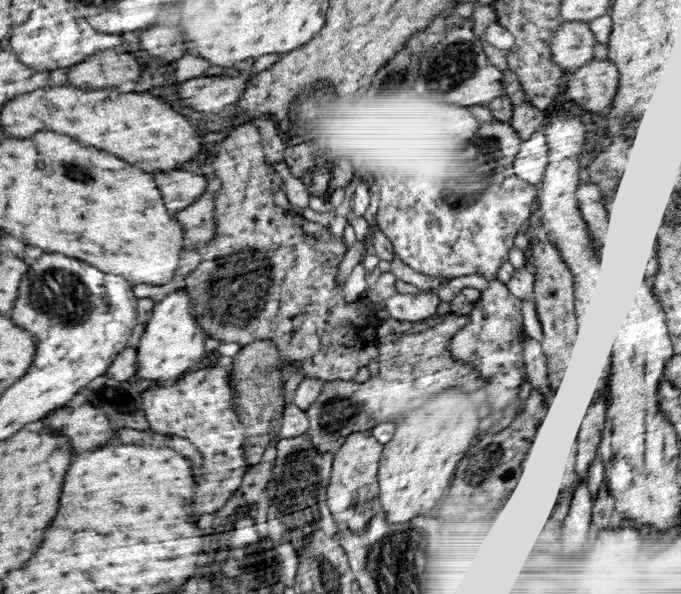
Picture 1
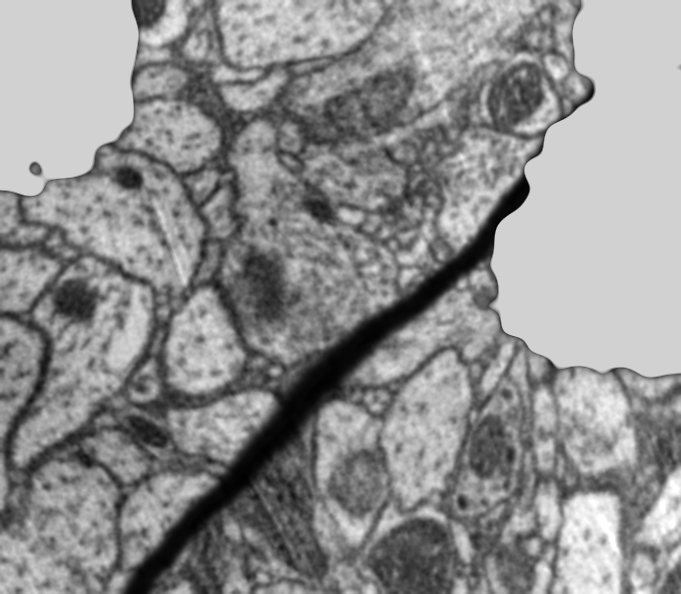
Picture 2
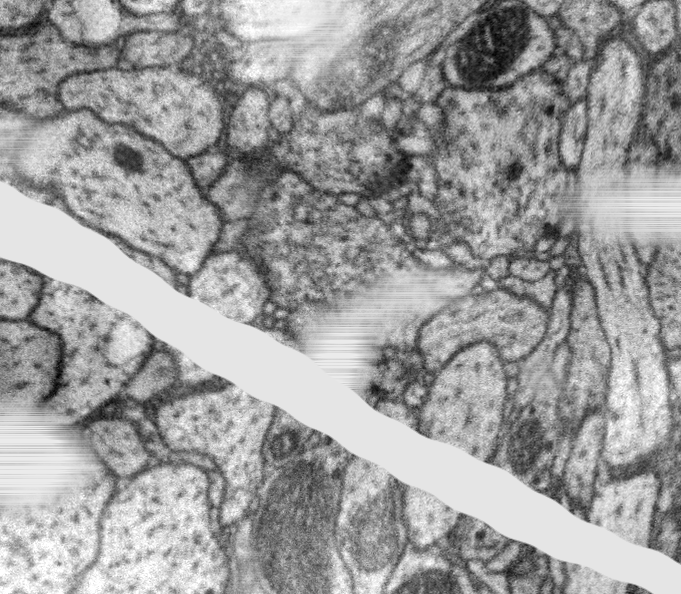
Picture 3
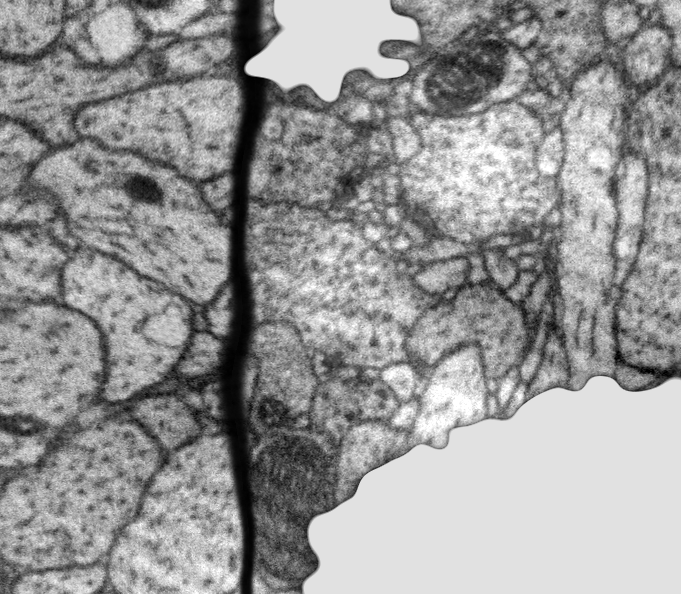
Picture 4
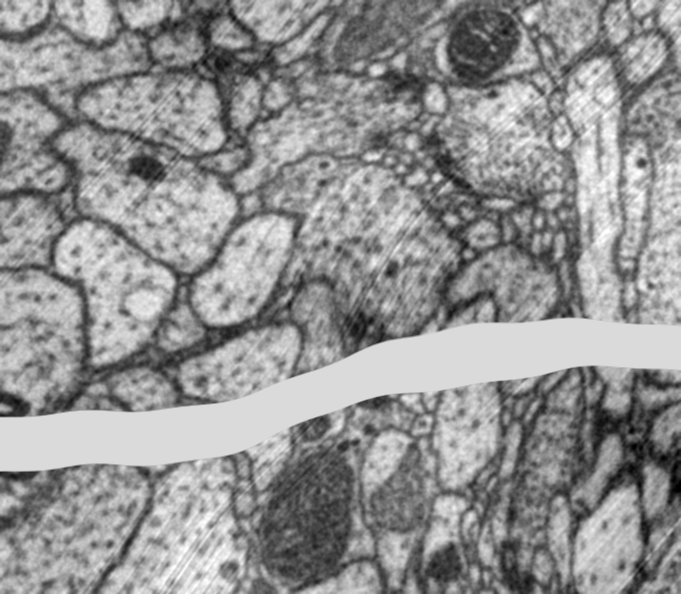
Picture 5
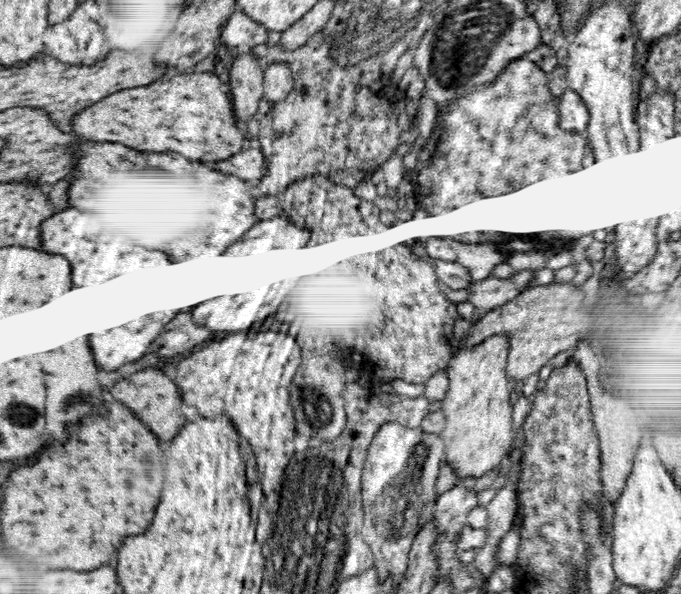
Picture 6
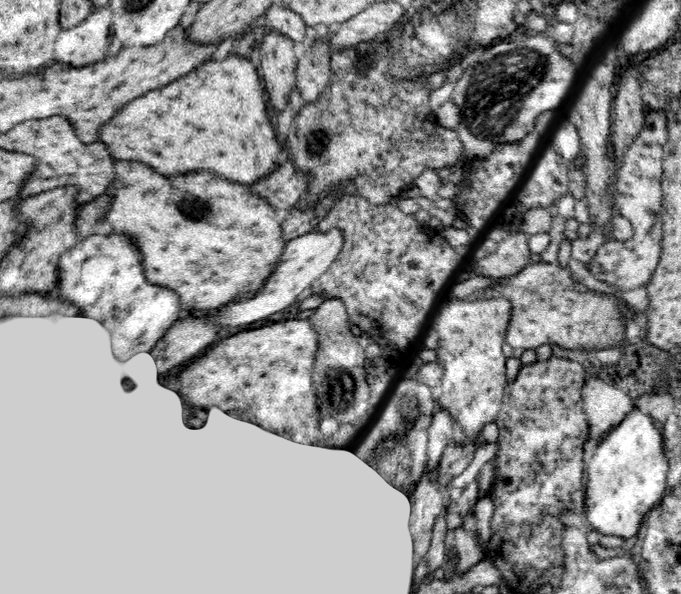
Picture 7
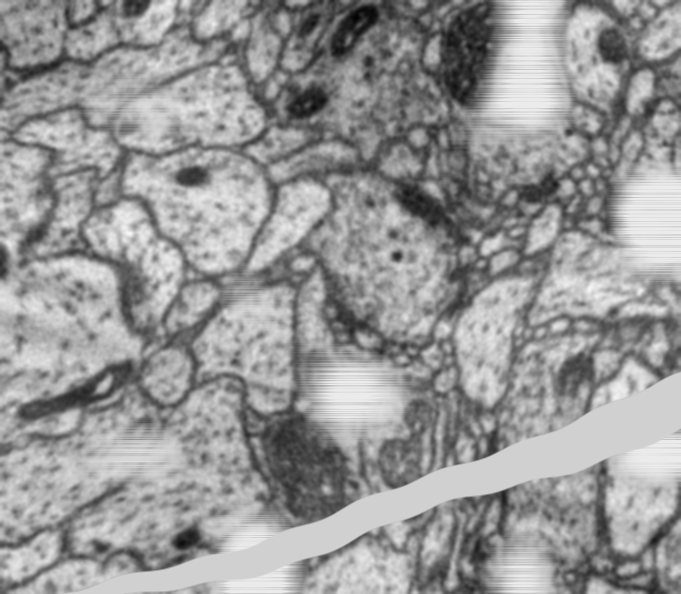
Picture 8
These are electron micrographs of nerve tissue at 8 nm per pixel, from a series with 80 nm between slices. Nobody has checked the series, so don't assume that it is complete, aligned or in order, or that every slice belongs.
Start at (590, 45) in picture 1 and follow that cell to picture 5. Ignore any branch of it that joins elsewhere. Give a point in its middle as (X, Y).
(616, 20)

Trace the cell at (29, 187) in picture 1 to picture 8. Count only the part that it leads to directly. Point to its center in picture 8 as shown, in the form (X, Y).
(212, 201)

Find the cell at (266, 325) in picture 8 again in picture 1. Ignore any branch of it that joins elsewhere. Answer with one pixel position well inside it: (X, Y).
(198, 409)

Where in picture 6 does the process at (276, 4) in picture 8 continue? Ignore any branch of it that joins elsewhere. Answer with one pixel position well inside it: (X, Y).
(247, 82)

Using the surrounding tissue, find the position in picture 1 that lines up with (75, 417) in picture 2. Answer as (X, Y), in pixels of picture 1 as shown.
(67, 391)

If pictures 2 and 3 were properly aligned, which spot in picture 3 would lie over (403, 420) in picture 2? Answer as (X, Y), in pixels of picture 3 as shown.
(433, 421)

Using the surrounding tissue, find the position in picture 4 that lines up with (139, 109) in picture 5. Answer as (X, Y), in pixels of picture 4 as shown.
(156, 125)

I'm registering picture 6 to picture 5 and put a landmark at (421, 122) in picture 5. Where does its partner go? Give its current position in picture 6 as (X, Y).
(396, 154)

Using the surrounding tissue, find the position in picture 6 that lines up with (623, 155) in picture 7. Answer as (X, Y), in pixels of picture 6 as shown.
(639, 117)

